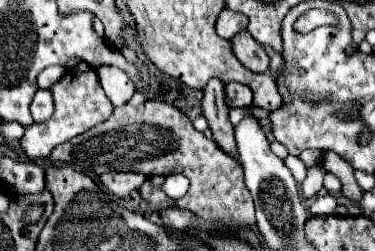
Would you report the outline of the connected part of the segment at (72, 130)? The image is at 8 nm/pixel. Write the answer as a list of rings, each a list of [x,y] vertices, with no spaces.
[[[79,63],[71,69],[67,69],[67,73],[51,87],[51,93],[53,93],[53,101],[55,101],[55,111],[53,111],[51,119],[47,119],[43,123],[33,123],[31,127],[25,129],[25,133],[21,137],[21,149],[31,163],[47,159],[53,147],[85,133],[89,127],[95,127],[97,123],[103,123],[113,113],[113,105],[109,103],[109,99],[101,91],[101,85],[97,83],[95,69],[89,67],[87,63]]]

